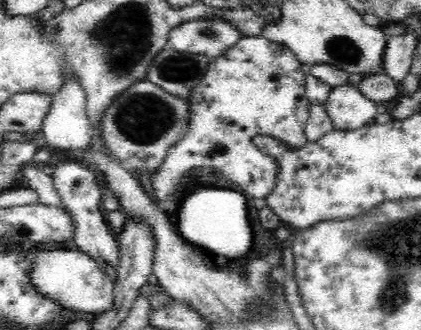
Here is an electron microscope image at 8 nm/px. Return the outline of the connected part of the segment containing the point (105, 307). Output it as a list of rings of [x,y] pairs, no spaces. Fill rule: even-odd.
[[[68,246],[54,250],[34,250],[31,266],[31,283],[39,293],[51,298],[64,308],[75,312],[101,314],[116,306],[114,302],[114,282],[88,254],[78,248]]]

